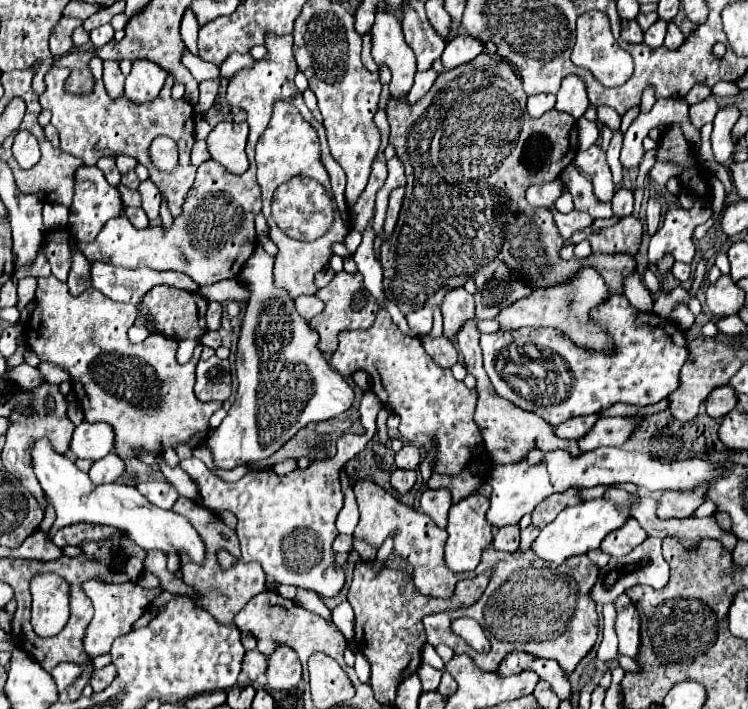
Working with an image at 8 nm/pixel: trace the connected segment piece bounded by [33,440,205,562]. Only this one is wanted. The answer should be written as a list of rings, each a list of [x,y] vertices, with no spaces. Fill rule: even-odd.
[[[37,440],[33,448],[33,468],[45,496],[55,508],[55,522],[47,532],[49,540],[63,526],[77,522],[91,522],[91,524],[113,526],[121,532],[127,532],[127,536],[131,536],[131,540],[143,550],[161,550],[165,554],[183,550],[189,554],[193,562],[203,562],[205,548],[199,534],[195,534],[193,526],[189,524],[189,520],[171,510],[161,510],[153,506],[135,486],[127,486],[121,482],[99,484],[99,486],[93,484],[85,472],[77,470],[71,458],[53,452],[47,440]]]

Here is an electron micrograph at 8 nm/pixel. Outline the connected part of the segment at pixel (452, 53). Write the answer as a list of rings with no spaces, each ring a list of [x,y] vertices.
[[[461,34],[461,36],[453,38],[451,42],[447,42],[445,52],[441,56],[441,62],[443,62],[445,70],[451,70],[451,68],[457,68],[461,64],[471,62],[481,52],[483,52],[483,46],[481,46],[481,42],[477,38]]]

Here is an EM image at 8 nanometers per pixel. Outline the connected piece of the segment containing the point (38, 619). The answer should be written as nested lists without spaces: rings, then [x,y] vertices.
[[[41,574],[31,580],[33,628],[39,636],[55,636],[69,618],[67,582],[57,574]]]

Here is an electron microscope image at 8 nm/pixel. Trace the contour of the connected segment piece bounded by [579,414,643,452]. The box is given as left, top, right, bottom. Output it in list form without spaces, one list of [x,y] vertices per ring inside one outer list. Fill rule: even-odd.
[[[621,416],[621,418],[599,418],[593,430],[579,440],[579,448],[583,452],[597,450],[601,446],[621,446],[631,432],[643,422],[643,416]]]

